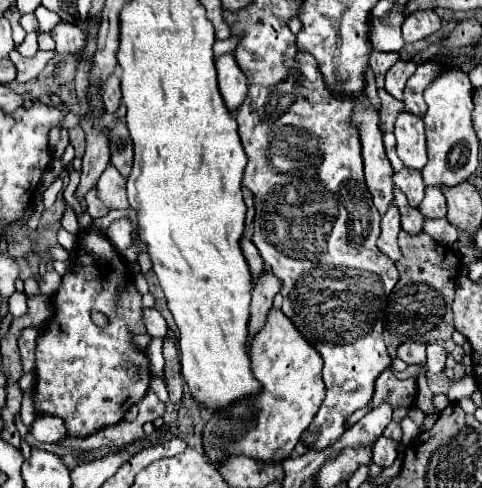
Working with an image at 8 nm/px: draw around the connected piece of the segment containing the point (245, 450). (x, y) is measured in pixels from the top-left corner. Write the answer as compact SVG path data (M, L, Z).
M270 310L266 326L254 336L250 344L250 362L252 362L252 374L260 382L260 392L248 398L240 398L236 404L230 404L226 408L214 410L210 420L204 426L202 434L202 448L206 460L220 468L220 464L232 456L248 456L258 462L276 464L288 458L298 444L302 432L312 424L312 418L316 416L322 400L324 400L324 382L322 382L322 358L318 358L318 352L306 344L302 334L294 328L286 316L282 316L282 310Z

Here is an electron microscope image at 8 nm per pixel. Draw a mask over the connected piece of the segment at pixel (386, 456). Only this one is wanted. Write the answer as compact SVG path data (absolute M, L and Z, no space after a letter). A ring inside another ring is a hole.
M380 438L376 444L374 444L374 450L372 450L372 460L380 466L380 468L388 468L400 454L400 442L394 442L390 438Z

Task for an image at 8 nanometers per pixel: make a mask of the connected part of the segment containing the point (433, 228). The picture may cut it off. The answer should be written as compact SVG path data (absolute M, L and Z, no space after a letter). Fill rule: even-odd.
M426 218L422 230L424 230L424 234L432 236L440 244L454 244L456 238L458 238L456 228L446 218L436 218L436 220L434 218Z

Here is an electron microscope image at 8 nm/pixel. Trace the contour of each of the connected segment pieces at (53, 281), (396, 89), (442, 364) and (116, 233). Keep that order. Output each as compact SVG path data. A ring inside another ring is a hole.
M46 272L44 280L42 280L42 282L38 282L38 286L40 286L42 294L44 294L44 296L48 296L48 294L54 294L54 292L58 290L60 282L62 282L62 276L60 276L58 272Z
M398 60L388 72L386 72L386 92L392 94L394 98L402 100L402 94L404 94L404 86L408 82L408 78L414 74L416 70L416 62L414 60Z
M434 342L428 346L428 360L426 360L426 368L434 374L442 372L446 368L446 350L442 344Z
M126 217L111 223L106 235L111 243L120 251L124 251L132 244L131 240L132 226Z

